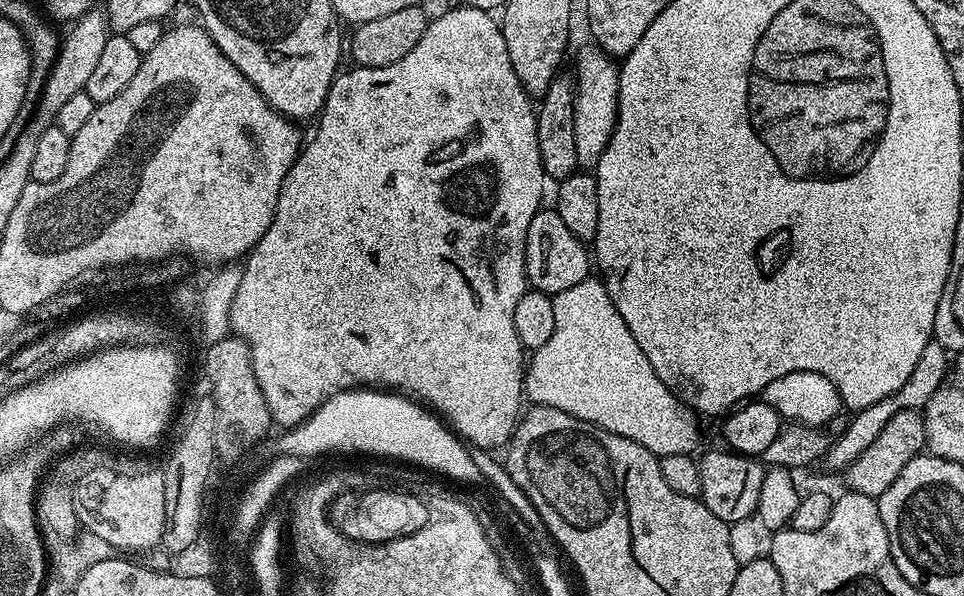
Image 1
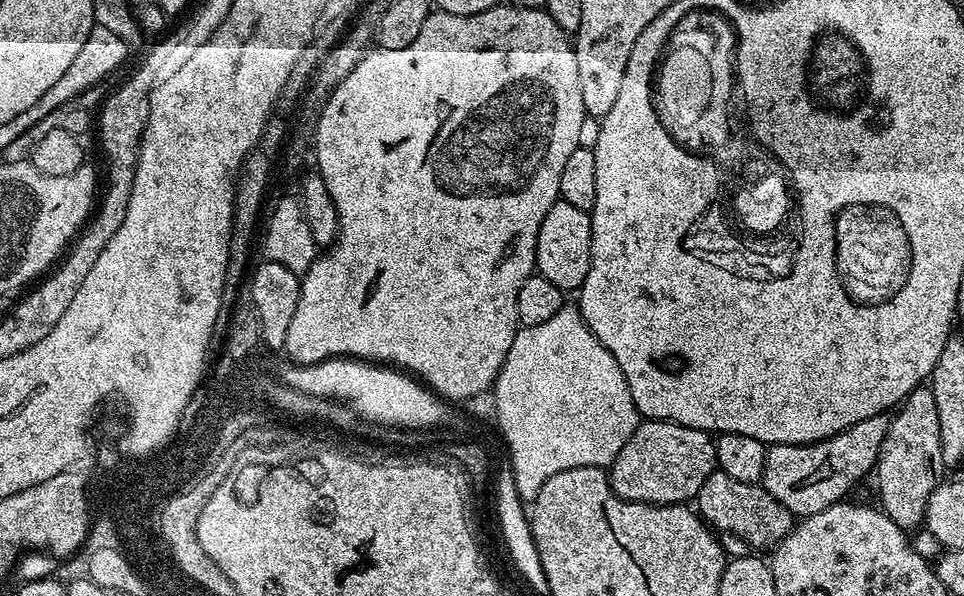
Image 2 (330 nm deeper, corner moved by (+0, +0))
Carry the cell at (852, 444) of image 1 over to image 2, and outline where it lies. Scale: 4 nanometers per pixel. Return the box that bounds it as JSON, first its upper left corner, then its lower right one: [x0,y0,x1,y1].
[763,415,889,518]

